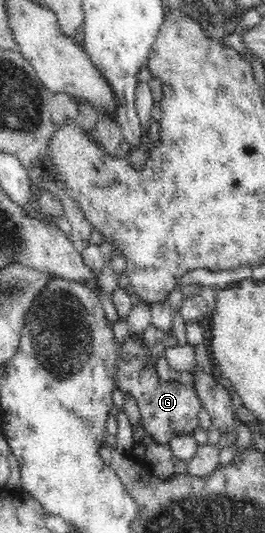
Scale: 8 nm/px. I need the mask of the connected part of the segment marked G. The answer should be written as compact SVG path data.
M129 336L119 346L119 355L116 361L115 387L123 393L132 395L140 409L140 423L143 424L145 433L149 433L153 442L169 443L175 435L192 434L195 427L199 427L197 411L201 409L201 402L195 390L189 384L179 382L163 382L159 380L155 365L147 364L145 359L149 355L150 346L143 346L139 336Z

